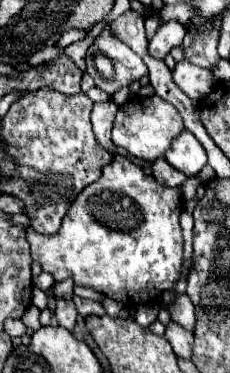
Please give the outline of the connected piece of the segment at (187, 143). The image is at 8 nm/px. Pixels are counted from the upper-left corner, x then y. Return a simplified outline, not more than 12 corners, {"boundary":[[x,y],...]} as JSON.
{"boundary":[[190,131],[166,151],[174,169],[192,177],[206,165],[206,151]]}

